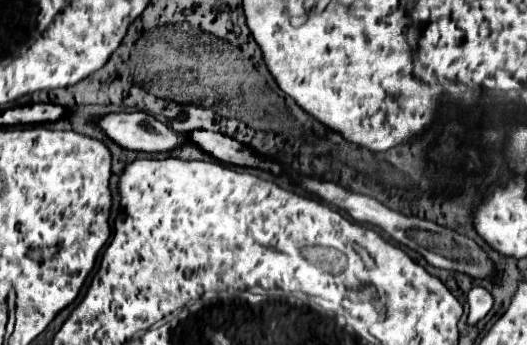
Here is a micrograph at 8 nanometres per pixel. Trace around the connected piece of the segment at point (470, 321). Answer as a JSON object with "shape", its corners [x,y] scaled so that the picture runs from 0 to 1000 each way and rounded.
{"shape":[[[898,832],[886,849],[886,878],[890,878],[890,913],[886,913],[886,942],[901,942],[913,930],[935,890],[935,861],[924,838],[917,832]]]}

